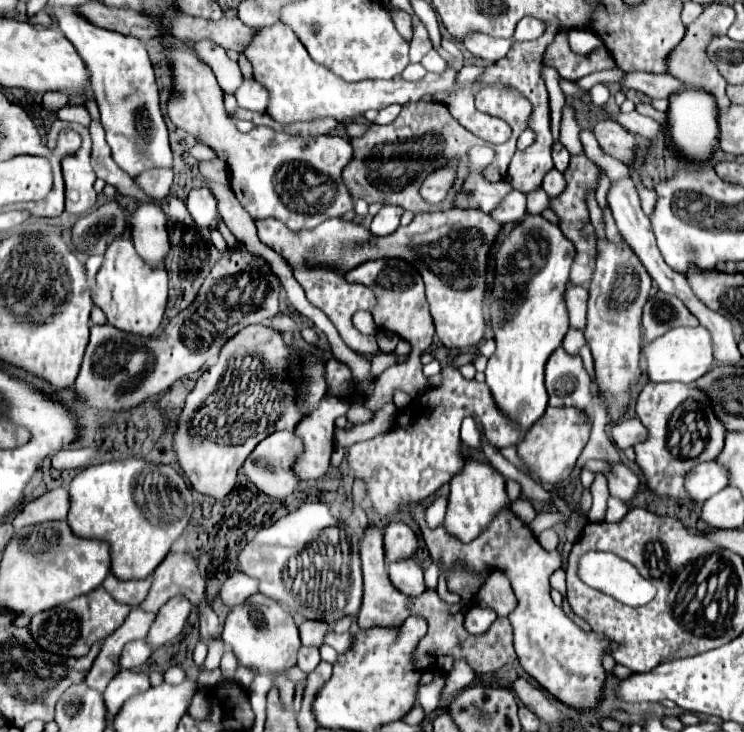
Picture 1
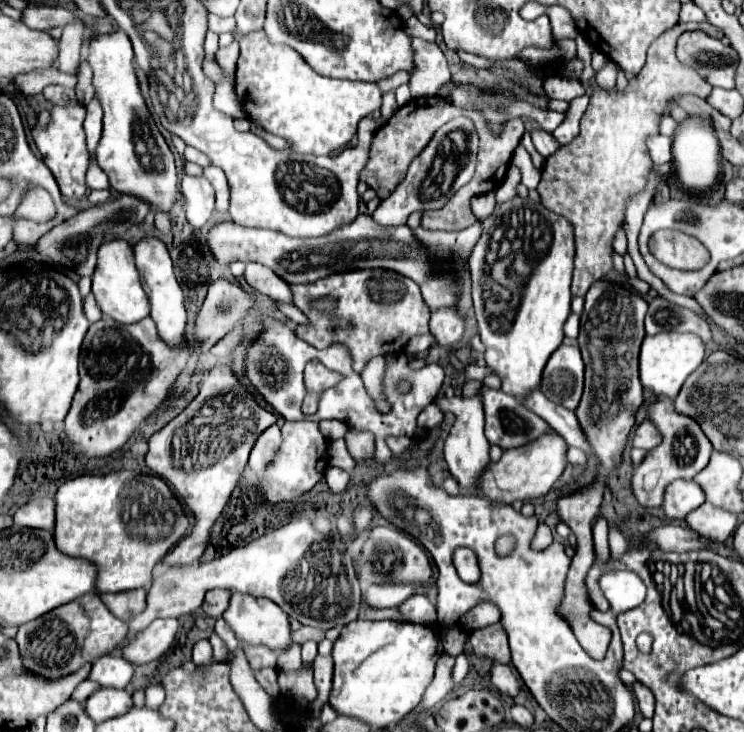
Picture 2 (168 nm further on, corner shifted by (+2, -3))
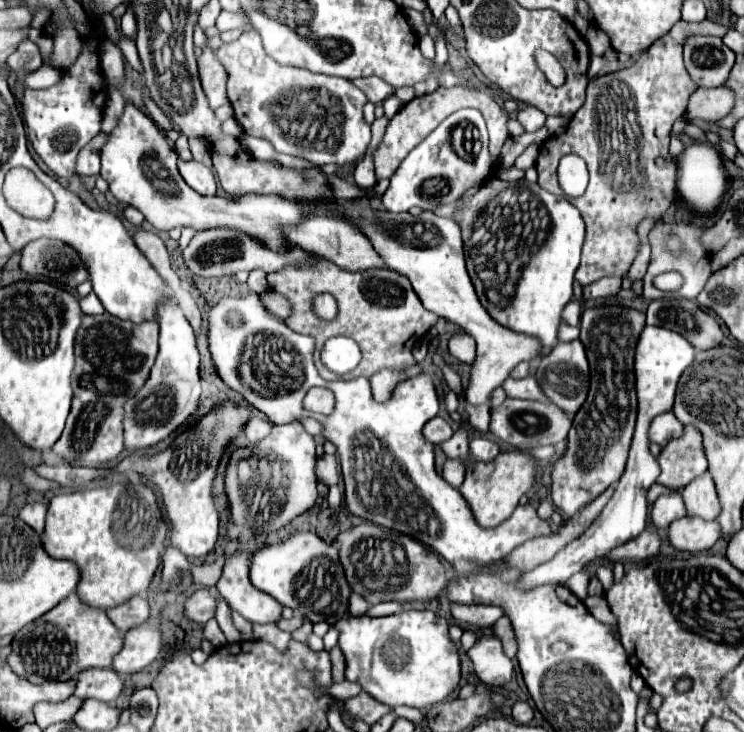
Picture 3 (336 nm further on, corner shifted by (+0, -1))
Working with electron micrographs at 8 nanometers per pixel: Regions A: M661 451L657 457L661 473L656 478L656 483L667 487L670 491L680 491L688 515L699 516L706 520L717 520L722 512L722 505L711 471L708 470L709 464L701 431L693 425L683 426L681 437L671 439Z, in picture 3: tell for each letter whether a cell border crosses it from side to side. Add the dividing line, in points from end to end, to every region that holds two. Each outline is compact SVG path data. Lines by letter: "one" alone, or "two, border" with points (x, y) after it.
A: two, border (707, 470), (696, 476), (679, 490)

